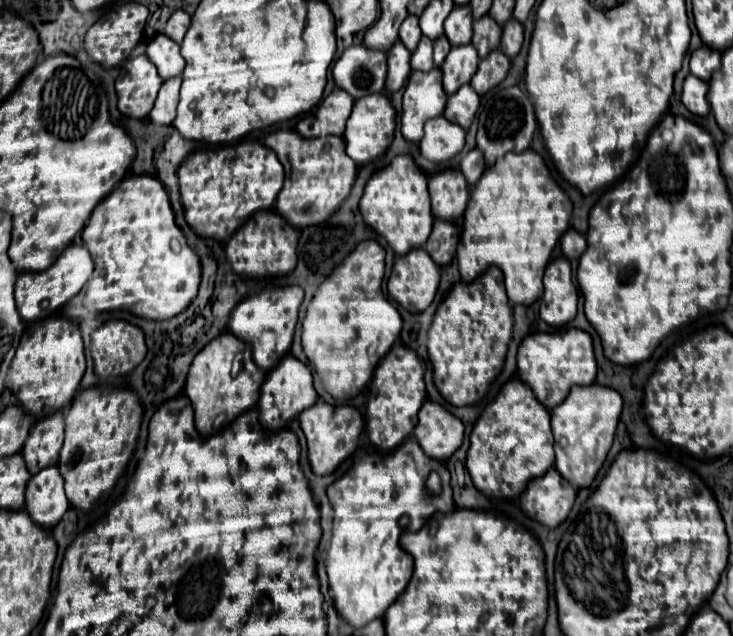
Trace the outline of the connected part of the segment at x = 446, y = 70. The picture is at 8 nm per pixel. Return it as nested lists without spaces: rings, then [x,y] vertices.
[[[472,44],[456,46],[448,52],[448,58],[440,66],[444,90],[448,96],[454,94],[460,86],[470,82],[472,74],[476,72],[478,62],[480,62],[480,58],[478,58],[478,52]]]

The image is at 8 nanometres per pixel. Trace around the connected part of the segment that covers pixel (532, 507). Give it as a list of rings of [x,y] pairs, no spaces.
[[[554,468],[544,476],[534,478],[522,494],[522,510],[548,528],[564,522],[574,506],[576,490]]]

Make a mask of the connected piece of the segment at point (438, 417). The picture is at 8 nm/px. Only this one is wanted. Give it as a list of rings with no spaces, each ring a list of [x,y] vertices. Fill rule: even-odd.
[[[426,400],[420,408],[414,436],[430,458],[448,460],[462,446],[464,424],[444,406]]]

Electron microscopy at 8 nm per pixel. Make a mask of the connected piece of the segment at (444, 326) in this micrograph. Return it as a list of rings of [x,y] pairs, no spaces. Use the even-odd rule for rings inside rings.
[[[490,266],[474,282],[456,283],[434,314],[428,332],[428,360],[434,368],[436,388],[452,406],[480,402],[504,366],[513,317],[502,278],[502,272]]]

